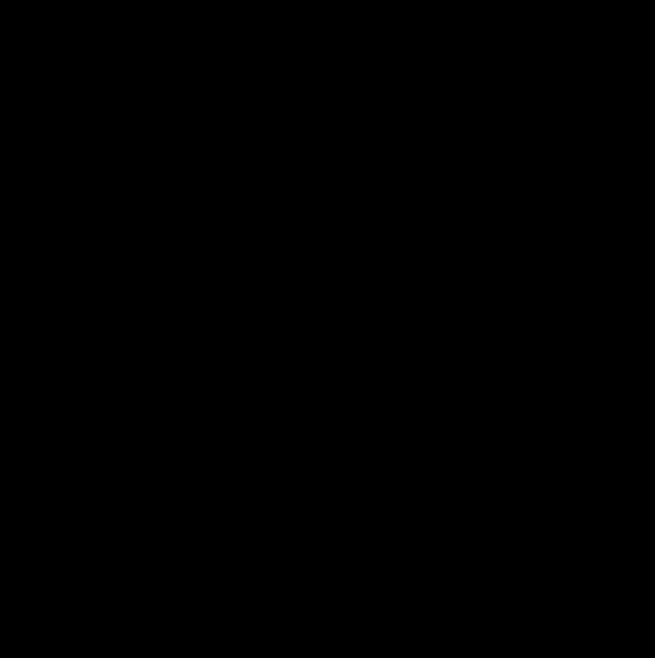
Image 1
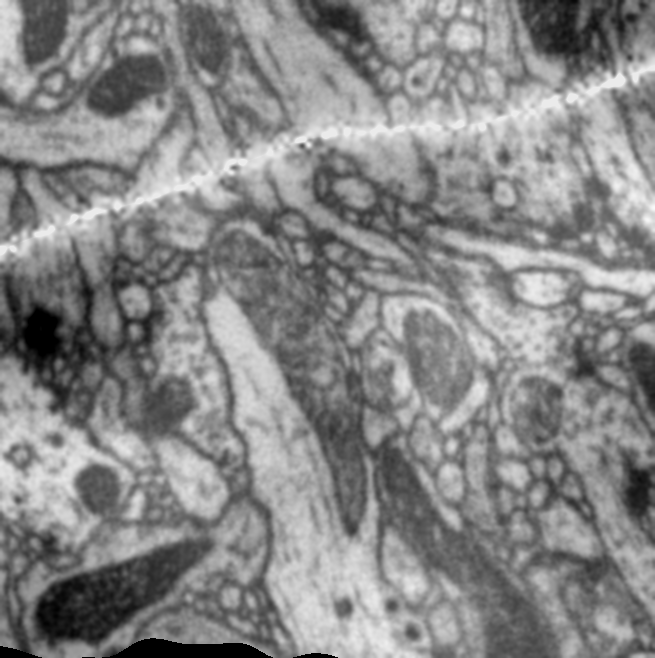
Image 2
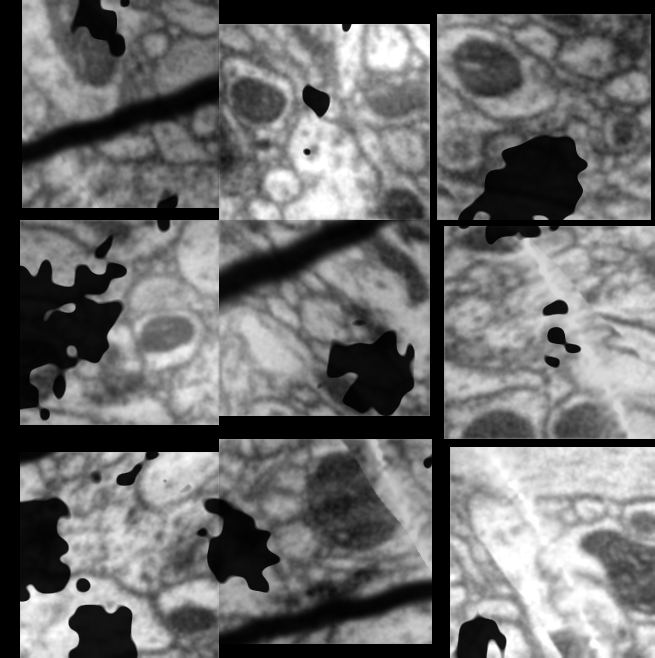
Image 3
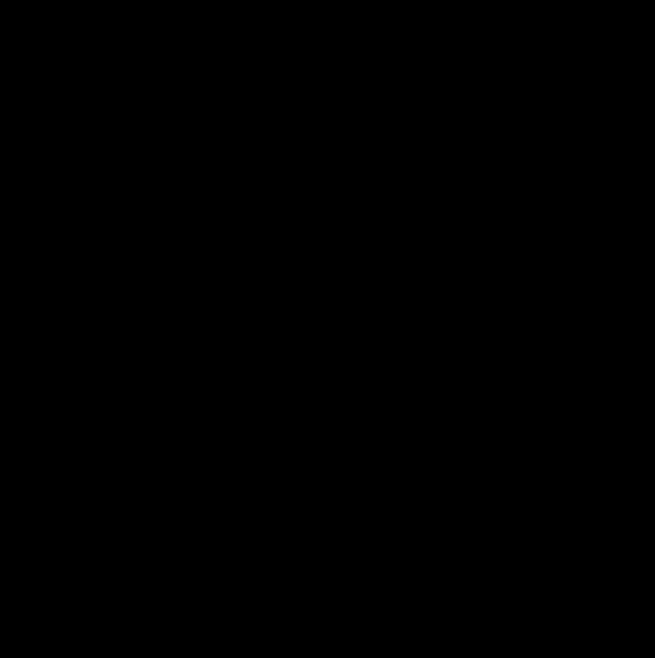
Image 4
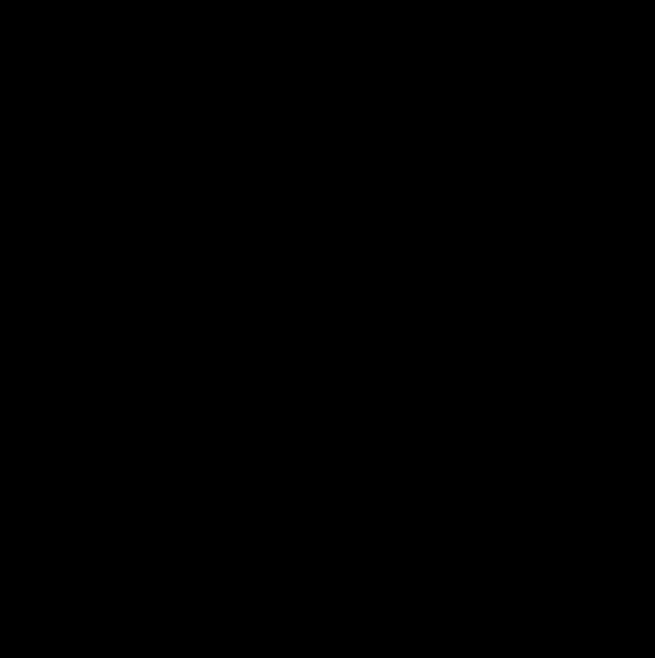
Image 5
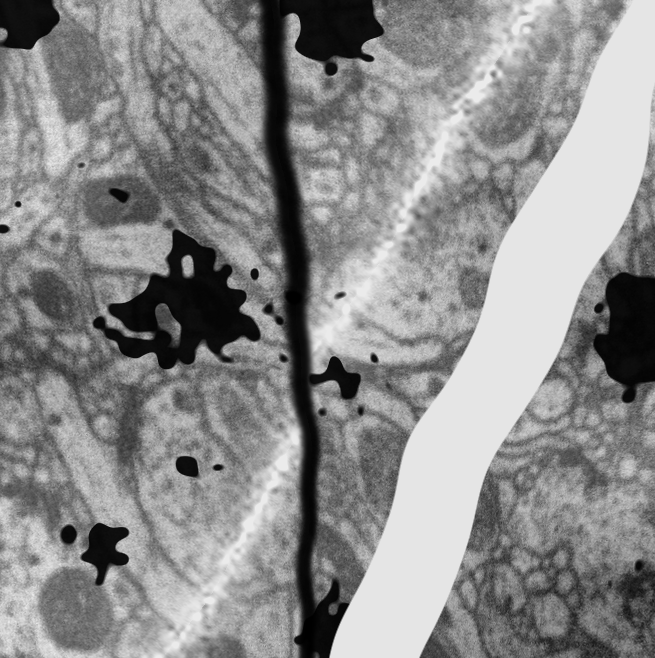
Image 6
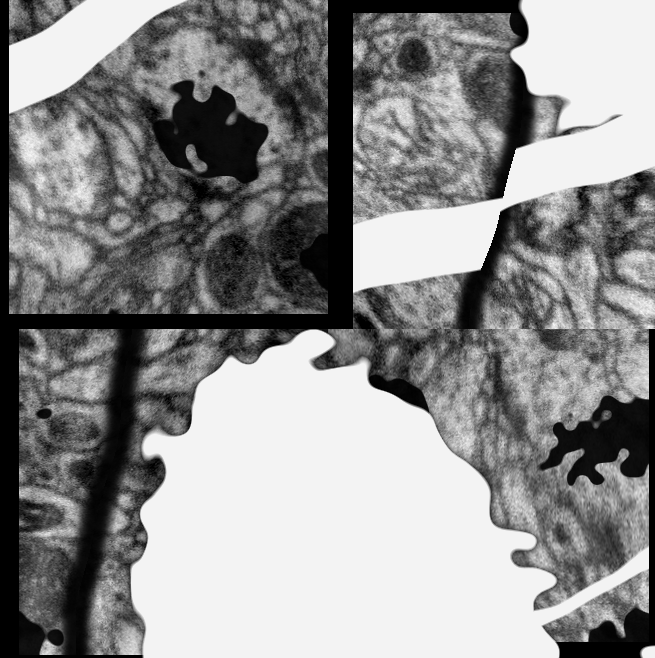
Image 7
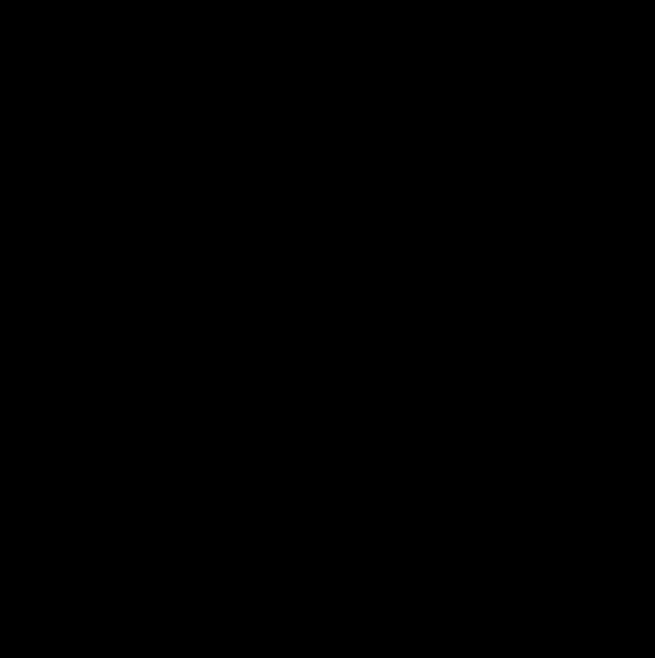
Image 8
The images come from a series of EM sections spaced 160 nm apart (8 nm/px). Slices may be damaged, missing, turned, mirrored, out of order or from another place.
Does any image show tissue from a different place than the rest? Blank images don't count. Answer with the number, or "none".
3

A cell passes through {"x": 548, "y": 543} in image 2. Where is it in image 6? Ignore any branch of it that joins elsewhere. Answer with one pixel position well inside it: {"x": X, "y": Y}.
{"x": 551, "y": 619}

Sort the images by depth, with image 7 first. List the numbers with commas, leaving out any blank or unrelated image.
7, 6, 2

